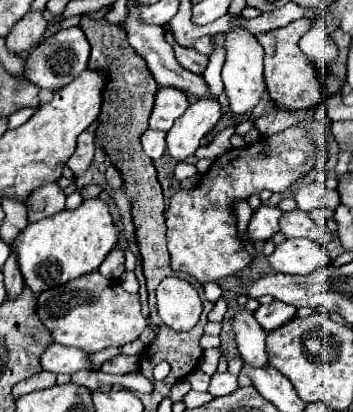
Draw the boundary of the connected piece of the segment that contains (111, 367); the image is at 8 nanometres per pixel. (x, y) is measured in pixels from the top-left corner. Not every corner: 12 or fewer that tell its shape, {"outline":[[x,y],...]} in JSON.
{"outline":[[118,354],[106,360],[100,370],[128,374],[138,370],[140,356]]}

